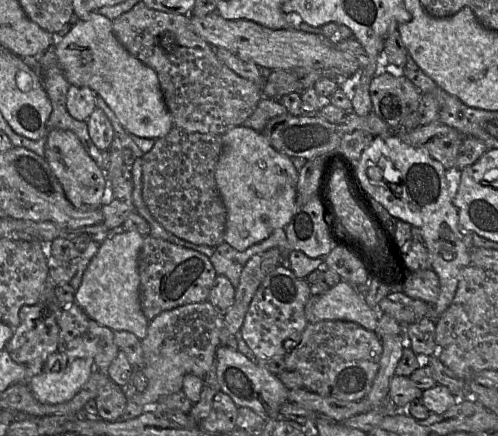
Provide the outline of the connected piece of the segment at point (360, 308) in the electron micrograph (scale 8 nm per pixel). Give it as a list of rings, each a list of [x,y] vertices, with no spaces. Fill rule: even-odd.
[[[341,281],[320,296],[312,296],[305,307],[308,323],[324,320],[351,321],[369,331],[377,327],[378,311],[371,309],[352,285]]]

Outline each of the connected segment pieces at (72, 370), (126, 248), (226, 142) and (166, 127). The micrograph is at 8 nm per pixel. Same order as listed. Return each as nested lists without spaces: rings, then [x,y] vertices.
[[[54,352],[47,357],[43,370],[29,380],[30,390],[41,403],[64,403],[80,391],[92,372],[91,359],[68,359]]]
[[[134,230],[116,233],[99,244],[96,255],[75,290],[75,302],[94,321],[113,331],[128,331],[141,340],[147,335],[149,320],[140,302],[138,260],[146,236]]]
[[[232,128],[221,136],[221,141],[215,182],[226,211],[224,242],[243,252],[288,225],[296,209],[299,171],[291,157],[275,150],[254,129]]]
[[[91,13],[53,45],[59,65],[70,85],[89,88],[100,96],[128,133],[158,139],[175,126],[167,108],[157,73],[132,56],[119,42],[112,21]]]

